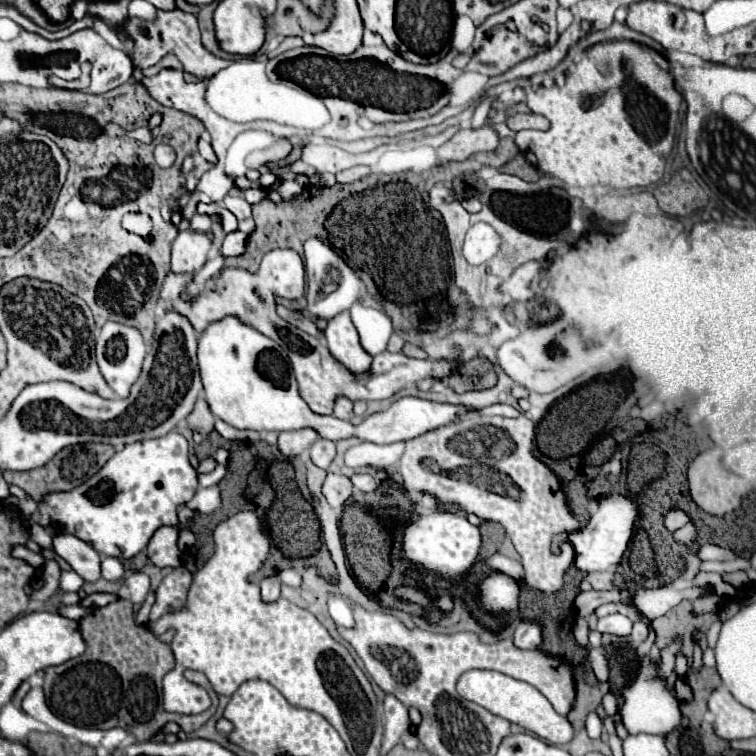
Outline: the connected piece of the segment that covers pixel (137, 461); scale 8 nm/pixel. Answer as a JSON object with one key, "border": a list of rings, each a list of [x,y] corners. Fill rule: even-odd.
{"border":[[[170,431],[158,439],[130,443],[108,459],[108,463],[82,485],[70,491],[46,493],[38,503],[38,523],[52,533],[76,535],[102,555],[118,559],[134,557],[148,545],[158,527],[178,525],[178,507],[192,499],[198,479],[196,469],[188,463],[188,455],[188,441],[176,431]],[[100,479],[104,481],[96,485]]]}

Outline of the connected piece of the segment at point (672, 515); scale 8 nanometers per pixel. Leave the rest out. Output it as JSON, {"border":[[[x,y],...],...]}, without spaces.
{"border":[[[674,509],[674,511],[670,511],[670,513],[666,515],[666,521],[664,521],[664,525],[666,525],[666,529],[668,529],[668,531],[676,531],[676,529],[684,527],[688,521],[690,521],[690,517],[688,517],[684,511],[680,511],[680,509]]]}

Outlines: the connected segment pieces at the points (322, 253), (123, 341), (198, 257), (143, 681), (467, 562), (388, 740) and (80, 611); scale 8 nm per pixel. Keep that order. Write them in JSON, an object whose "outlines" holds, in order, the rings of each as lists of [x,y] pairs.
{"outlines":[[[[310,237],[304,243],[304,265],[306,265],[306,277],[308,277],[306,309],[312,317],[324,317],[328,321],[334,315],[350,309],[352,303],[358,299],[362,291],[362,281],[358,279],[358,275],[354,275],[354,271],[350,271],[346,261],[332,247],[328,247],[320,237]]],[[[104,323],[96,339],[96,361],[106,383],[114,389],[118,397],[126,397],[130,393],[130,387],[136,383],[142,371],[144,357],[146,357],[146,343],[136,327],[126,327],[122,323]]],[[[194,229],[180,231],[172,241],[172,271],[174,273],[198,273],[206,263],[206,255],[212,247],[210,233],[198,233]]],[[[118,599],[106,607],[90,611],[78,623],[78,629],[84,637],[86,651],[80,657],[70,659],[62,665],[48,667],[44,677],[46,701],[52,713],[58,715],[60,719],[78,727],[94,727],[94,729],[122,727],[132,735],[136,735],[138,741],[148,741],[168,721],[174,721],[186,733],[192,733],[216,713],[218,695],[210,687],[206,675],[200,671],[188,671],[186,679],[196,685],[202,685],[208,691],[212,707],[200,715],[178,715],[164,711],[162,677],[174,667],[174,655],[170,647],[162,643],[146,625],[138,625],[134,621],[134,611],[130,601]]],[[[442,511],[410,515],[410,523],[404,523],[400,529],[404,533],[406,561],[416,565],[418,569],[438,573],[444,579],[458,579],[460,575],[470,571],[482,545],[478,527],[470,525],[466,517]]],[[[386,695],[384,699],[384,741],[382,741],[382,749],[380,753],[388,753],[402,737],[404,731],[408,731],[410,727],[410,719],[408,719],[408,707],[402,705],[394,695]]],[[[60,605],[58,607],[58,613],[66,619],[74,619],[74,621],[80,621],[84,615],[86,615],[88,609],[84,609],[82,605]]]]}

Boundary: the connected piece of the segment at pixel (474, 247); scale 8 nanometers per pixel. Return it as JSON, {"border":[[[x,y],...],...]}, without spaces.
{"border":[[[480,221],[468,229],[464,247],[462,247],[462,255],[470,265],[482,265],[498,253],[500,243],[502,243],[502,239],[494,231],[494,227]]]}

